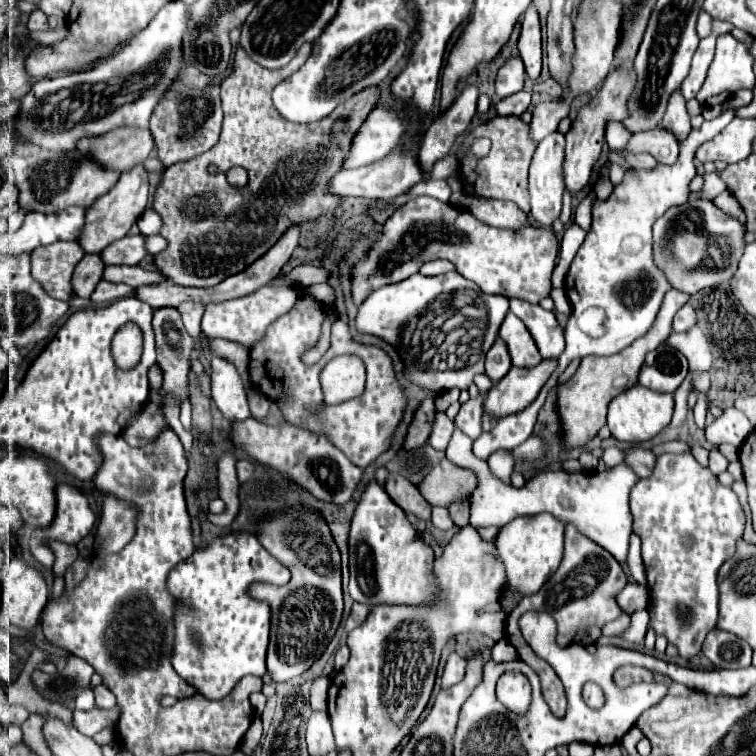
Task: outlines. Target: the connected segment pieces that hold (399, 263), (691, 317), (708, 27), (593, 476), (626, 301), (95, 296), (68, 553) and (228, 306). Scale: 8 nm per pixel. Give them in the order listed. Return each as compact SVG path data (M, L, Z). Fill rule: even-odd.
M416 196L386 220L380 240L372 246L368 258L356 266L352 298L360 306L376 288L406 280L416 274L424 262L446 258L464 278L474 280L482 292L538 304L550 296L550 276L556 266L556 256L558 238L552 230L534 226L520 230L494 228L474 218L466 208L456 208L430 196Z
M686 304L682 310L678 310L678 314L674 316L674 324L672 330L674 332L686 332L696 324L696 312L690 308L690 304Z
M700 12L700 16L698 16L698 36L700 38L704 38L704 36L708 36L710 32L712 32L712 28L714 28L714 18L710 18L710 14L708 12Z
M452 436L450 446L446 450L446 458L462 468L470 468L476 478L478 486L472 492L470 500L470 524L474 528L484 526L498 526L512 522L518 516L532 516L540 512L548 512L558 518L562 524L574 524L584 536L606 548L622 566L626 566L628 558L628 540L632 534L632 514L628 506L628 496L632 486L640 480L636 472L628 464L618 464L614 468L604 470L588 470L570 474L566 470L542 470L534 478L530 478L522 488L514 488L492 476L486 462L474 458L470 454L470 438L468 436Z
M734 110L724 112L722 116L704 122L700 128L692 128L684 144L680 146L680 154L676 164L656 164L652 170L636 170L626 172L624 180L614 186L608 200L594 200L592 204L592 226L590 232L580 246L578 254L572 260L572 266L566 274L566 294L572 304L572 314L566 324L566 350L564 356L558 358L558 370L552 374L548 384L544 386L544 394L556 386L558 374L570 364L574 358L584 358L590 354L608 356L616 354L622 348L630 346L634 340L648 332L658 316L664 294L672 288L664 272L654 264L652 258L652 226L664 216L664 212L672 206L680 206L688 202L690 182L696 176L694 152L696 148L712 140L728 122L734 118ZM598 306L606 310L606 332L600 338L592 338L578 328L578 316L590 308Z
M100 282L98 286L96 286L96 290L92 292L92 296L90 296L90 300L94 302L94 304L108 304L108 302L114 302L114 300L118 300L118 298L122 298L122 296L128 296L128 294L132 294L134 290L132 288L128 288L128 286L124 286L124 284L110 284L110 282Z
M52 540L52 542L48 542L48 548L50 548L50 550L54 552L54 556L56 556L56 562L54 562L54 568L52 568L54 576L64 576L66 568L76 560L76 554L78 554L76 546L64 544L64 542L60 542L60 540Z
M262 286L256 292L248 294L248 296L240 296L234 300L224 300L218 304L208 304L206 312L202 316L202 334L208 340L216 340L216 338L224 338L224 340L232 340L232 342L240 342L244 346L252 346L256 340L260 340L260 336L264 336L266 328L280 318L284 312L288 312L292 308L292 304L296 302L298 292L292 288L274 288L274 286Z

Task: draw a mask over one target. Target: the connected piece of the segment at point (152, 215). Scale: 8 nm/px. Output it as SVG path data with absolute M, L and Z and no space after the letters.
M146 210L140 218L138 218L138 228L140 228L140 234L144 236L150 236L150 234L158 234L160 230L160 216L154 212L154 210Z

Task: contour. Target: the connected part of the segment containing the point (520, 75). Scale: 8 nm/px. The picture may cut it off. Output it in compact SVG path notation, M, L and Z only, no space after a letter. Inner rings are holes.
M512 56L504 62L504 66L498 70L496 74L496 94L498 94L498 100L510 96L510 94L516 94L522 90L524 86L524 78L526 78L526 72L524 72L524 64L518 56Z

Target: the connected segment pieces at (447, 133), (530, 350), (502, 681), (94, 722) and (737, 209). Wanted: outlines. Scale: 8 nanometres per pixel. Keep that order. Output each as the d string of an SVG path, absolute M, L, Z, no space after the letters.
M468 86L460 92L456 102L430 124L418 150L418 164L424 174L430 172L432 166L452 150L456 138L468 128L472 116L476 114L476 100L478 88Z
M512 312L506 314L506 318L500 326L500 338L508 344L514 366L532 368L532 366L540 364L542 356L536 348L536 342L532 340L530 332L524 328L522 320L516 318Z
M520 672L504 673L497 681L497 699L516 714L526 714L530 704L530 684Z
M94 708L90 712L82 712L82 710L74 710L72 712L72 724L84 734L84 736L94 736L96 732L100 732L102 728L114 726L118 718L118 710L100 710Z
M725 190L714 199L714 203L725 213L730 214L731 216L734 216L740 220L745 227L746 216L744 210L731 192Z

